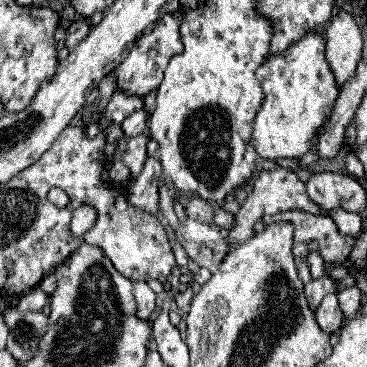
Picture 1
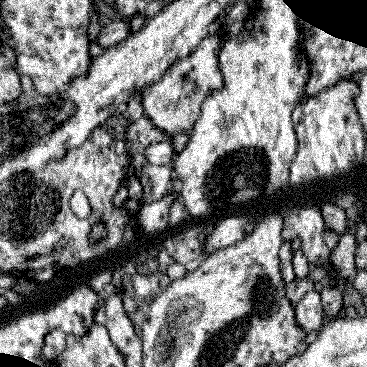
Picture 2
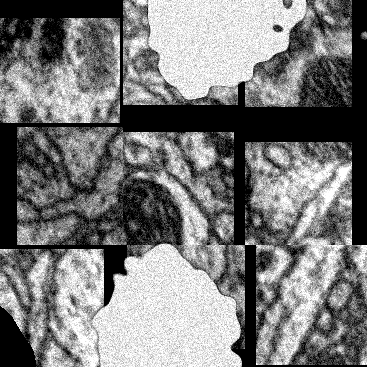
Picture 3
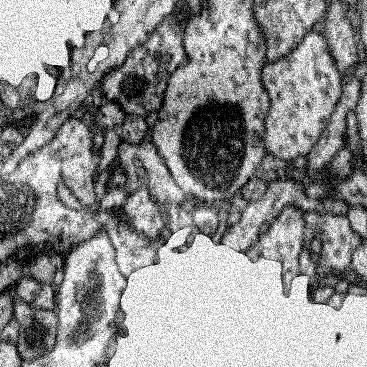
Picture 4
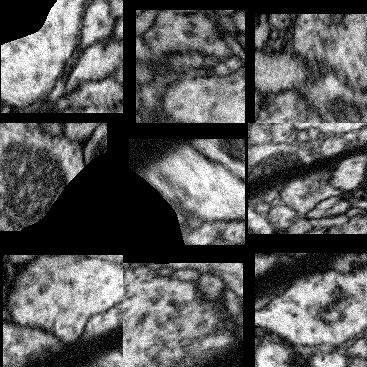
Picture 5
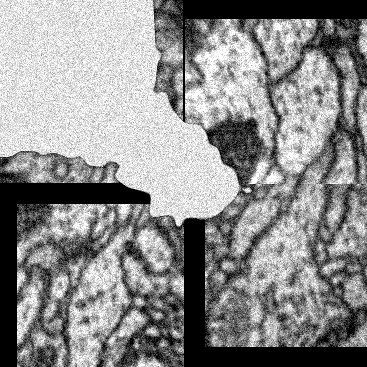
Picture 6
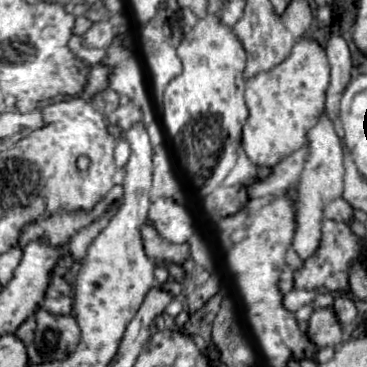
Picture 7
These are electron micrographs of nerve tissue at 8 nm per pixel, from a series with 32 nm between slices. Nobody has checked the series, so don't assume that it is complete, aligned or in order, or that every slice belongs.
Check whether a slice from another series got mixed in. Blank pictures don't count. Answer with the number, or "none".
none

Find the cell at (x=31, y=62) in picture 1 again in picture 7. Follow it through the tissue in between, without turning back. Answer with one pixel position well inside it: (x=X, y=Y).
(x=24, y=43)

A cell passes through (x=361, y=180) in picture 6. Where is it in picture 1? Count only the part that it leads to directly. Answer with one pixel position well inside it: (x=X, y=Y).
(x=330, y=190)

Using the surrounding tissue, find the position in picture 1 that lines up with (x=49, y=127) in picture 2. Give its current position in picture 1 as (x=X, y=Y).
(x=12, y=143)

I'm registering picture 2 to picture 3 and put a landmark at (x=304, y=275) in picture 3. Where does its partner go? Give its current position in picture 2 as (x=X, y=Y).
(x=138, y=70)

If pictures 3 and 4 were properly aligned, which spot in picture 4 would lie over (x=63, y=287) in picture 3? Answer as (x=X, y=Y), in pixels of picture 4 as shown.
(x=314, y=122)

